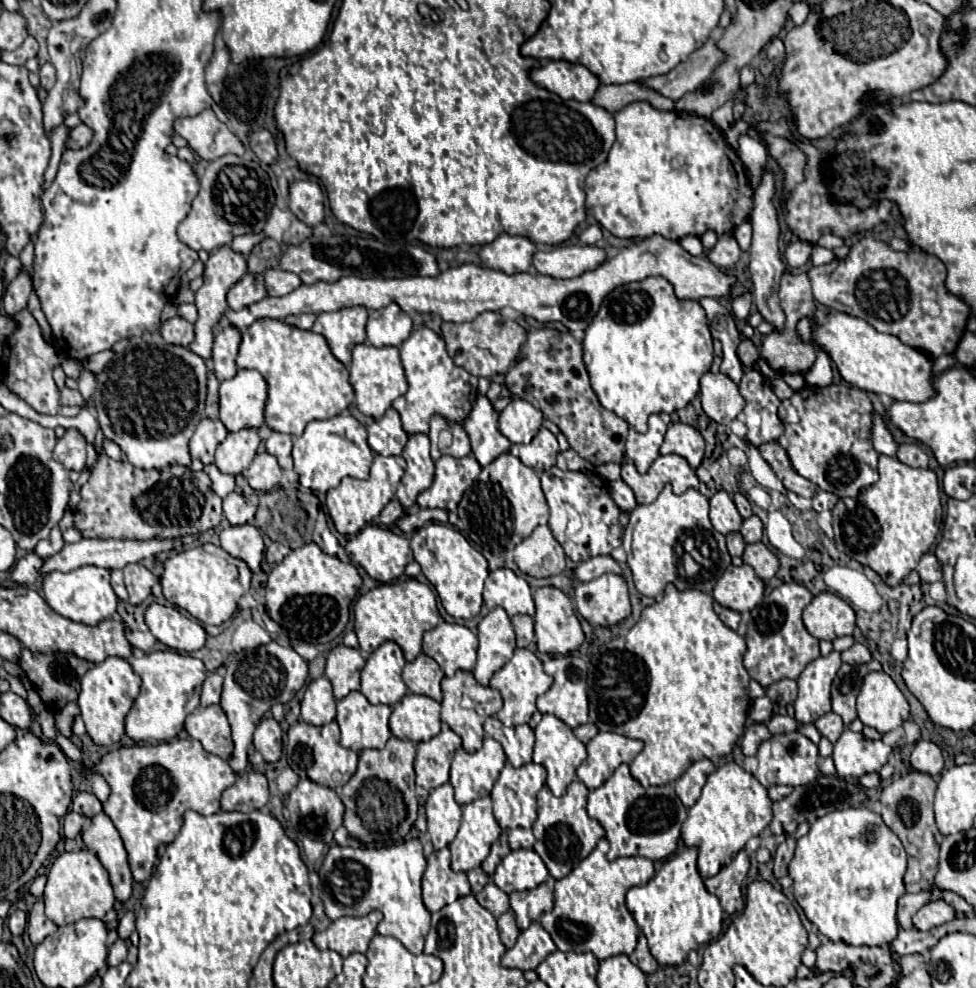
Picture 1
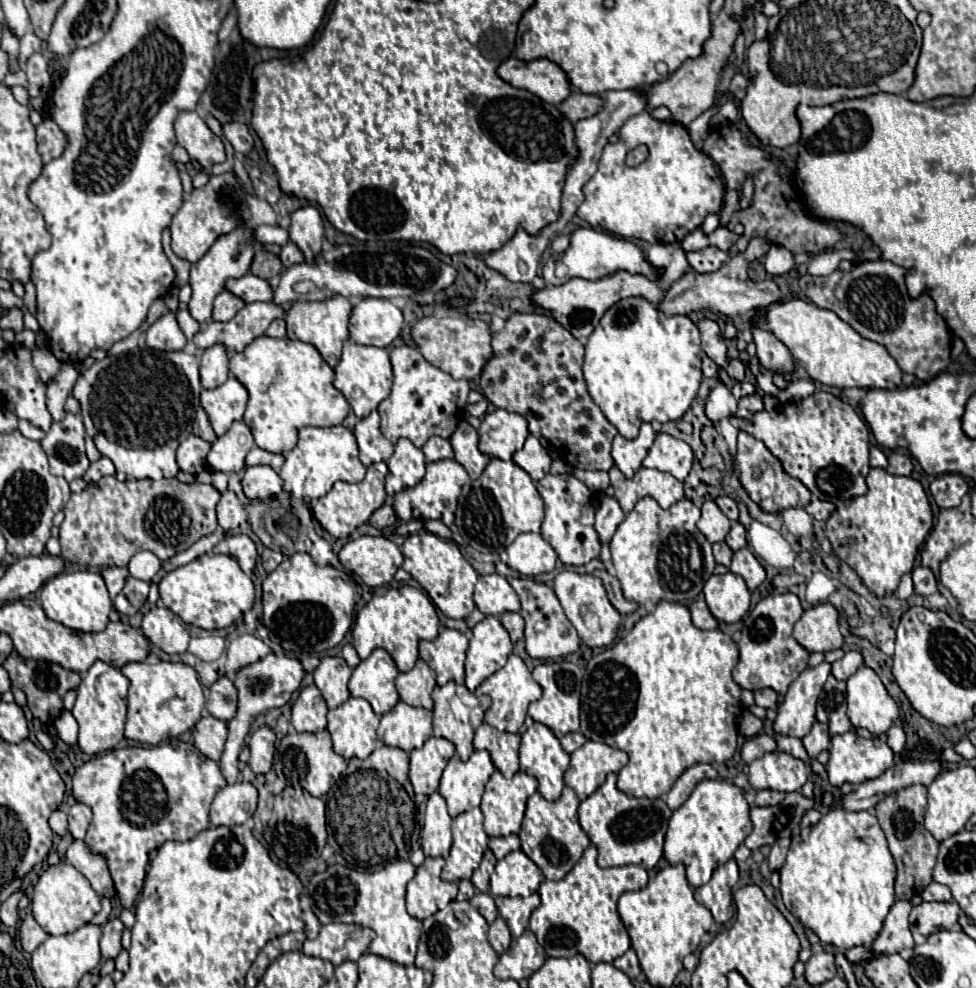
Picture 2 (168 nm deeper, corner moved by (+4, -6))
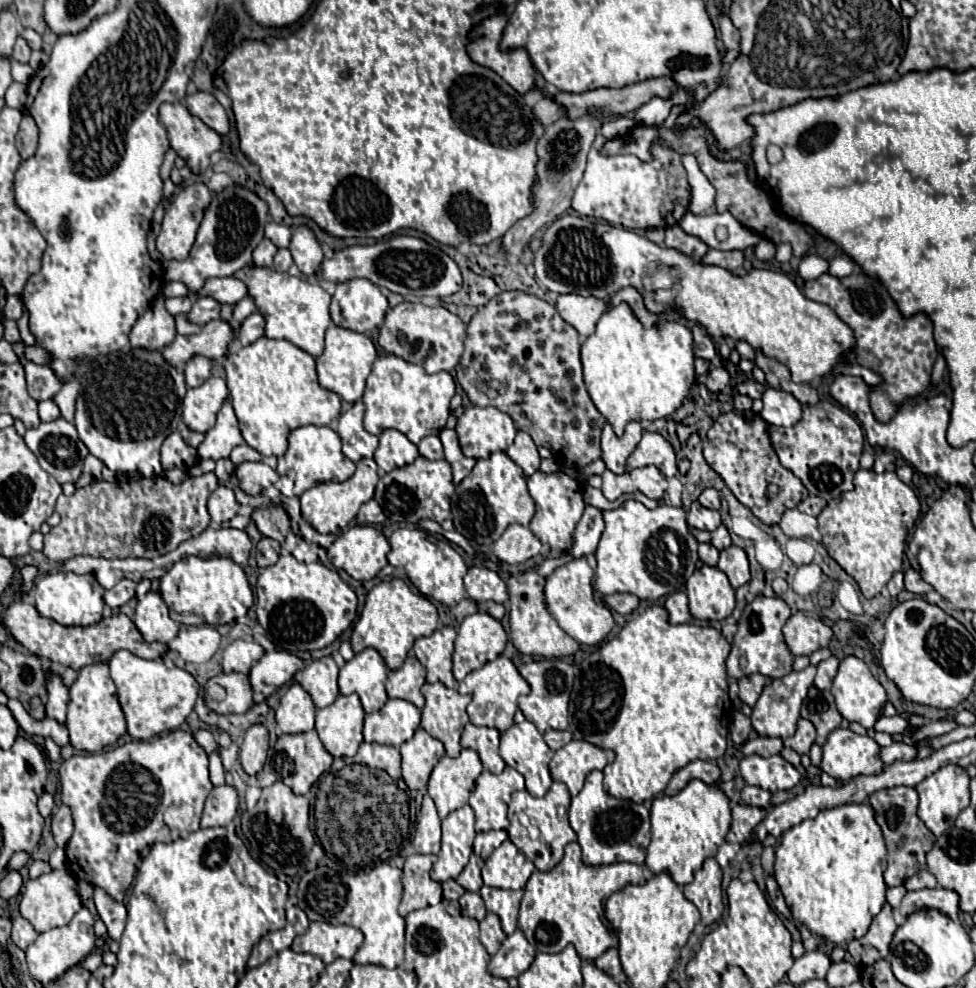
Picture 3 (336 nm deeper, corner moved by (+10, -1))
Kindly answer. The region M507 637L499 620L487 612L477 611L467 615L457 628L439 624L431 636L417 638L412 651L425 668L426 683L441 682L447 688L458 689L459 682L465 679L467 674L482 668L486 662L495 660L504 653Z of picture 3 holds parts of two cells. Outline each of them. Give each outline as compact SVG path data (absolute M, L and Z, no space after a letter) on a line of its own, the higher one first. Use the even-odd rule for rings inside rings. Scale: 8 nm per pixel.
M484 611L467 615L456 629L452 671L457 682L505 651L508 635L502 623Z
M439 624L431 636L417 638L412 646L419 663L426 671L426 683L441 682L450 689L458 689L452 671L452 655L457 637L456 627Z

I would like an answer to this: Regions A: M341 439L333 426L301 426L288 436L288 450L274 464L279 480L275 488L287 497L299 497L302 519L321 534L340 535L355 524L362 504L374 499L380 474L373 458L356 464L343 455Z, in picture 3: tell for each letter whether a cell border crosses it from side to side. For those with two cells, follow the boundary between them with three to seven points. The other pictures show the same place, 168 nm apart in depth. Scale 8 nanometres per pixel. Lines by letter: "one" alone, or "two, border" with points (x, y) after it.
A: two, border (356, 464), (354, 472), (343, 481), (321, 481), (309, 487), (300, 497)

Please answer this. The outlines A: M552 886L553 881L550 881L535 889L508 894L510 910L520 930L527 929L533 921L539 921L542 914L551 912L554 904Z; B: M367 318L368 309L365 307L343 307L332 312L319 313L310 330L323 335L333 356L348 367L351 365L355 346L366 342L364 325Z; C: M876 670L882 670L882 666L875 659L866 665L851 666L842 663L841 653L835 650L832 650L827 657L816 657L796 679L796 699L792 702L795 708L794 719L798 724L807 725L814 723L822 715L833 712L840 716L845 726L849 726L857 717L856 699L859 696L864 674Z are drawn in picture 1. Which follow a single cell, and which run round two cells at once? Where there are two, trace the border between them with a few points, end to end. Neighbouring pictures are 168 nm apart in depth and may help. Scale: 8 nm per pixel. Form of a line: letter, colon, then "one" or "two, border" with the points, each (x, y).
A: one
B: one
C: two, border (842, 663), (831, 682), (830, 705), (832, 711)

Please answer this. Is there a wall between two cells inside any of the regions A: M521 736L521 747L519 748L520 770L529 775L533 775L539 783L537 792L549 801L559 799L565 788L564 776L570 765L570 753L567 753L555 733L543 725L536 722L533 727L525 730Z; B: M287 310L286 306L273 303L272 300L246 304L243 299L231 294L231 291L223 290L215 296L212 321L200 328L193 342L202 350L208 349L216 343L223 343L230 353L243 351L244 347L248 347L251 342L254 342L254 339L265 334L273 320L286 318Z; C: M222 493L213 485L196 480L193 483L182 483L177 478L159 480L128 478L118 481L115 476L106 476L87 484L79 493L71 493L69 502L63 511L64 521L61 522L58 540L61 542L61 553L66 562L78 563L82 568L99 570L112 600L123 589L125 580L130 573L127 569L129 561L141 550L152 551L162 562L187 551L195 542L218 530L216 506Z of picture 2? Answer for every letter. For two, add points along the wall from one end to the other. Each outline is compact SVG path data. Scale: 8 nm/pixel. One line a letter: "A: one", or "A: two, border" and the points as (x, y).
A: one
B: two, border (245, 303), (229, 320), (212, 320)
C: two, border (126, 567), (113, 565), (98, 569)

